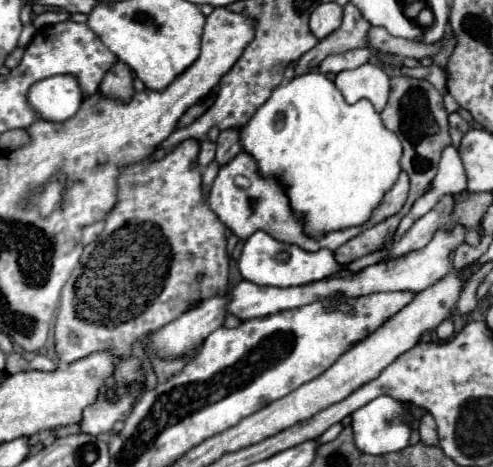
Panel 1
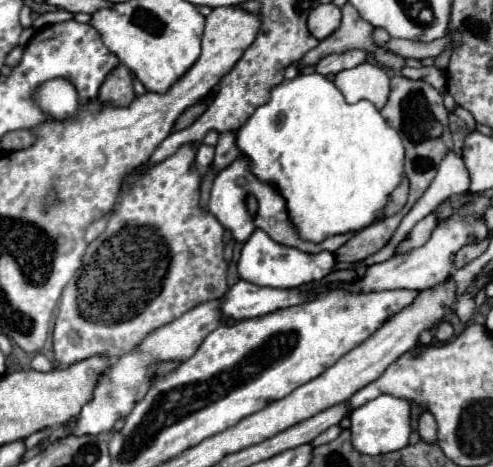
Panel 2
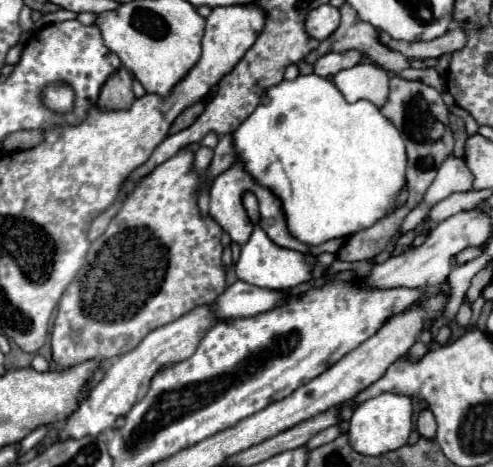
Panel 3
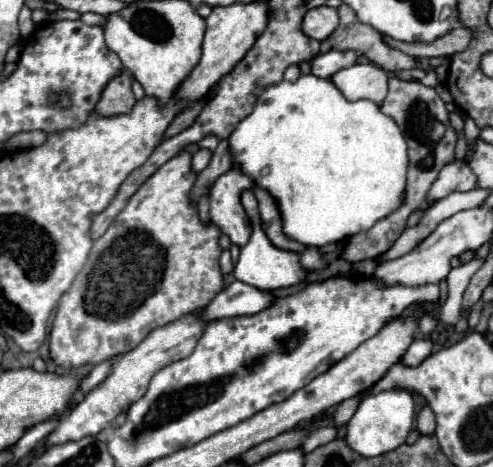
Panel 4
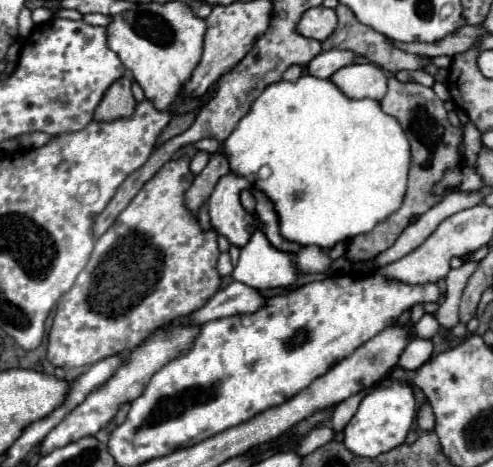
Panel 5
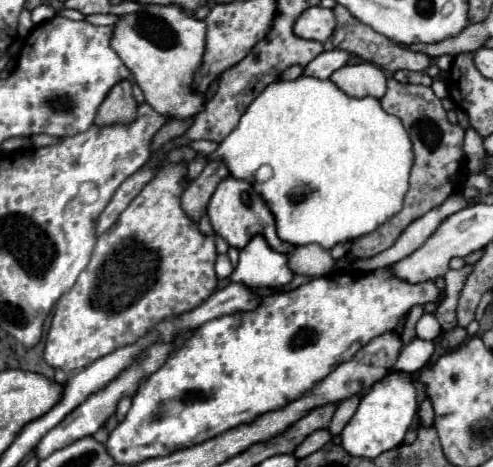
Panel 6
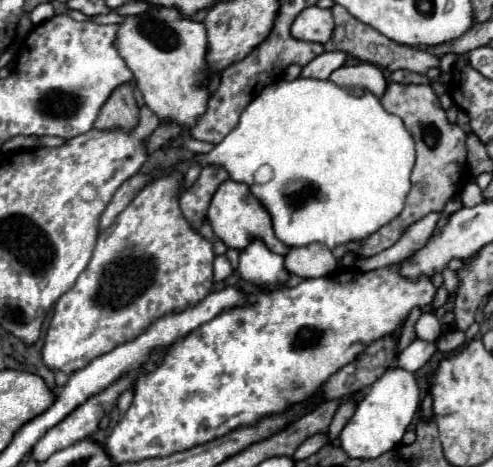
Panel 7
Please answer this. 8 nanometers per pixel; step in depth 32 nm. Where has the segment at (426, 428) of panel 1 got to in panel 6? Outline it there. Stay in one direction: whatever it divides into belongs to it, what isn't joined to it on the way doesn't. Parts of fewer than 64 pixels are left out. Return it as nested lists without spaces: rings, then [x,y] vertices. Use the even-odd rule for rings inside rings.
[[[428,398],[420,404],[418,418],[420,418],[420,426],[424,426],[424,428],[428,428],[428,426],[434,424],[434,410],[432,410],[432,404],[430,404]]]

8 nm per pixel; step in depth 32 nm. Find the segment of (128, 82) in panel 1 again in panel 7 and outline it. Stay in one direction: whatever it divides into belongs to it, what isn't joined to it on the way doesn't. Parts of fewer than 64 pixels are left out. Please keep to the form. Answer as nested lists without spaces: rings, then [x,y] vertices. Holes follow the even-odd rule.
[[[126,82],[118,86],[110,98],[100,108],[100,114],[94,122],[94,128],[108,130],[108,128],[122,128],[132,130],[138,120],[138,106],[132,94],[132,86]]]

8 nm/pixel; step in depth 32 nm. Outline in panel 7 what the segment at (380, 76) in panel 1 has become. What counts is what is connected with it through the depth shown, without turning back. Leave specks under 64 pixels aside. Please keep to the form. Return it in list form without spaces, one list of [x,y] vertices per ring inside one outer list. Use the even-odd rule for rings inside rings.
[[[366,62],[356,64],[356,66],[342,66],[330,74],[330,80],[356,96],[370,92],[380,98],[386,92],[384,72],[376,68],[374,64],[366,64]]]

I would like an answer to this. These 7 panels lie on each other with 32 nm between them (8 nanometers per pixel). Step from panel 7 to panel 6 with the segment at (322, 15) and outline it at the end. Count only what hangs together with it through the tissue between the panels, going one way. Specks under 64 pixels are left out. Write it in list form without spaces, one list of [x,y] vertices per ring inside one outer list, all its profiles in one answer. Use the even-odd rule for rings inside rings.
[[[314,6],[314,8],[308,8],[302,12],[298,22],[294,24],[294,32],[300,38],[326,42],[330,38],[330,34],[334,32],[334,26],[336,26],[334,12],[330,8]]]

